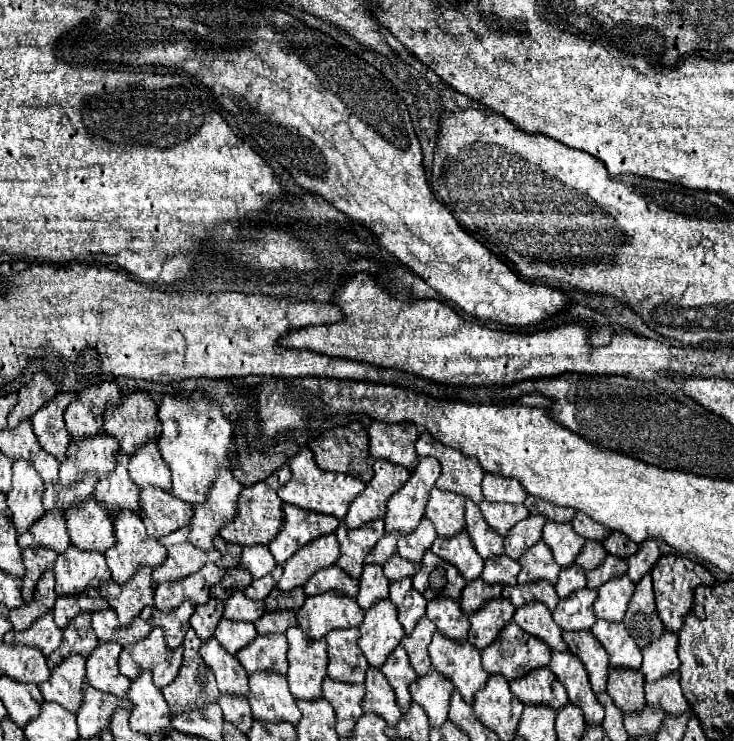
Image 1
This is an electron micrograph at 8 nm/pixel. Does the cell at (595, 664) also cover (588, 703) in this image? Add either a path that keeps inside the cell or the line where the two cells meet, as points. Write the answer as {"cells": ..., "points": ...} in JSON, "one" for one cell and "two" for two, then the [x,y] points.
{"cells":"two","points":[[567,650],[572,655],[578,657],[579,662],[584,664],[592,689],[597,694]]}

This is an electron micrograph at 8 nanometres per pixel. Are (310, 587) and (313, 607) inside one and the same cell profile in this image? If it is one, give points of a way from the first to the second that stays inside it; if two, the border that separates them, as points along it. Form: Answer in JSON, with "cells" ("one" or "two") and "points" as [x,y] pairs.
{"cells":"two","points":[[307,596],[314,596],[319,595],[320,593],[327,592],[338,592],[339,594],[342,594],[344,597],[349,597],[350,599],[356,600]]}

